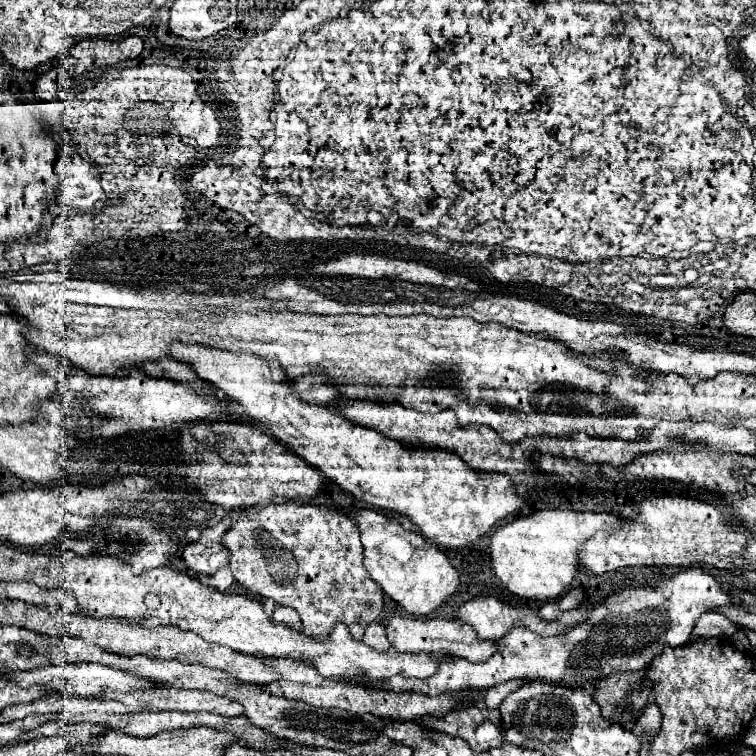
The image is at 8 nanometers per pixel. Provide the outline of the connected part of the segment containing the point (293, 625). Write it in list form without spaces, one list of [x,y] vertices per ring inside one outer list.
[[[278,607],[274,611],[274,615],[272,615],[272,621],[276,625],[286,625],[286,627],[290,627],[294,631],[300,631],[302,629],[302,621],[300,621],[298,613],[292,607]]]

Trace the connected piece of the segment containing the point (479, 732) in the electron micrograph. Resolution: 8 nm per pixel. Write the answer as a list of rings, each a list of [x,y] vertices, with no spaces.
[[[474,705],[454,709],[444,715],[444,731],[462,737],[476,755],[502,745],[502,719],[498,709],[480,709]]]

